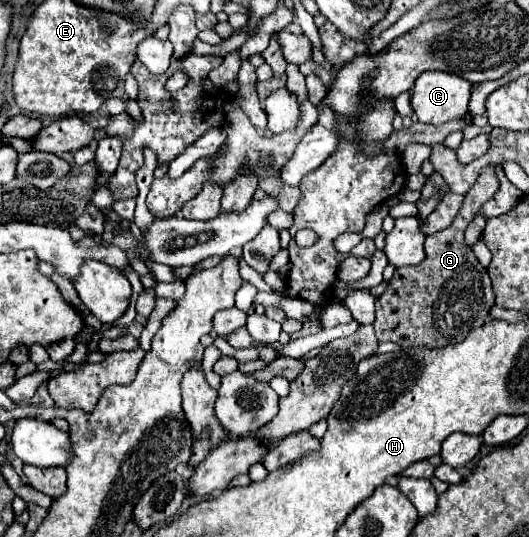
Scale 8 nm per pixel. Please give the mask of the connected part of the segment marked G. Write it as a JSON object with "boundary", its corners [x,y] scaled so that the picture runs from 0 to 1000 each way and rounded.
{"boundary":[[[917,313],[898,346],[879,361],[879,376],[856,417],[803,443],[803,484],[788,495],[750,499],[732,540],[709,562],[709,622],[716,637],[739,633],[758,648],[815,644],[834,648],[871,637],[890,611],[913,607],[936,562],[936,544],[921,503],[879,454],[879,428],[909,384],[943,354],[932,313]]]}

